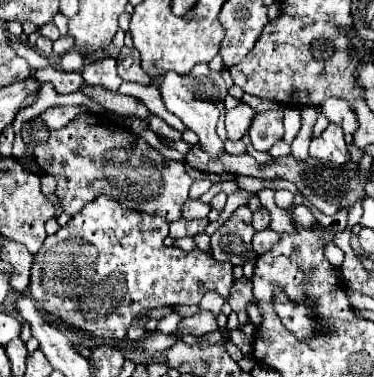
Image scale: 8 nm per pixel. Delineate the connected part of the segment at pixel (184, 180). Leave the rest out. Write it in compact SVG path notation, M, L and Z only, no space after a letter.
M84 114L70 120L62 130L50 130L48 144L36 150L38 166L56 178L54 194L64 214L74 216L100 194L108 194L124 208L160 216L166 222L180 220L194 178L182 160L168 160L140 136L116 126L100 114Z

